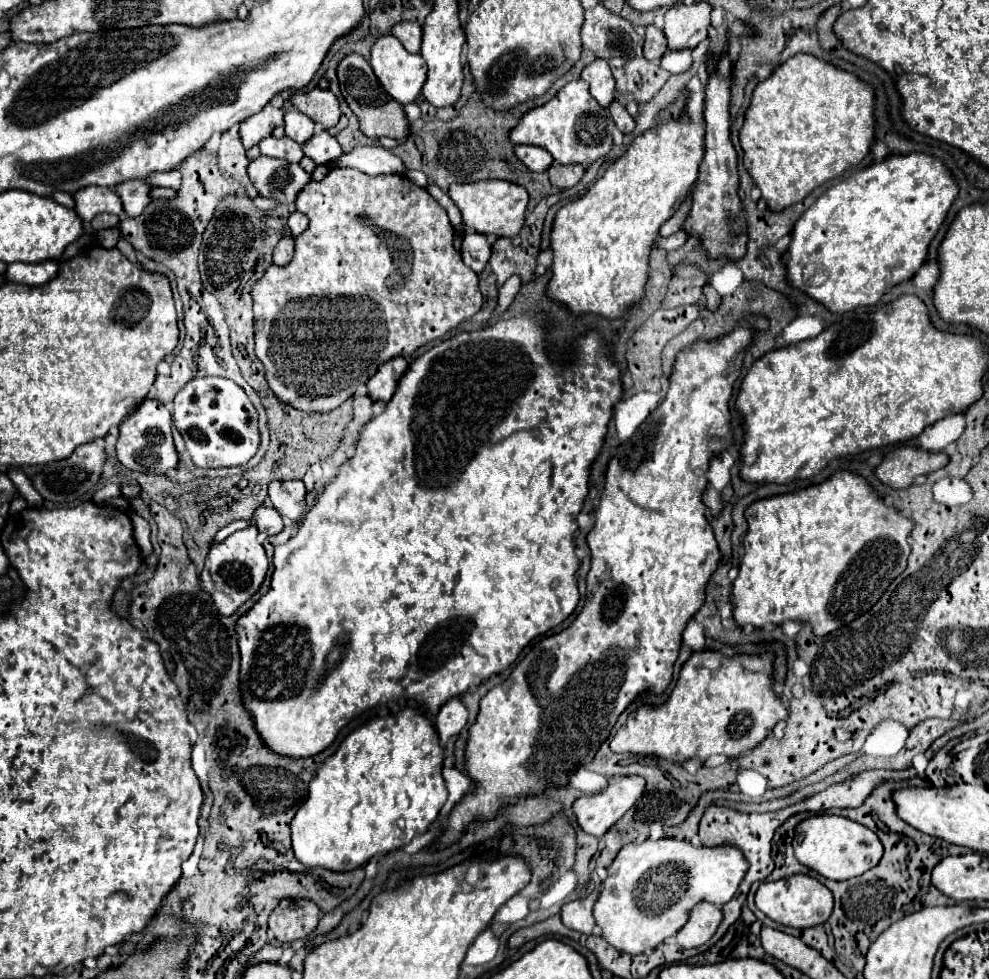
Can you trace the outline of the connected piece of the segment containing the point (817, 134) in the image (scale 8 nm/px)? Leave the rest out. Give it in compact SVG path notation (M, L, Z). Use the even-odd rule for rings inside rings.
M796 54L792 58L788 58L786 62L782 62L766 80L762 80L756 88L754 88L754 94L752 94L752 100L750 100L750 106L746 108L744 112L744 126L740 128L740 146L744 150L744 168L748 170L748 174L752 176L752 182L754 186L760 188L762 192L762 200L766 202L768 210L784 210L796 202L800 202L802 198L806 198L816 186L840 176L844 170L848 170L850 166L856 166L868 152L870 152L870 146L874 142L874 92L868 84L864 84L862 80L858 80L854 74L850 72L844 72L840 68L834 68L832 64L828 62L822 62L822 60L816 60L814 56L810 54Z

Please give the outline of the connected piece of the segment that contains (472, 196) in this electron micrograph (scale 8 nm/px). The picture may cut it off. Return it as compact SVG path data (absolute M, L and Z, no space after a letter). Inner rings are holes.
M478 180L470 184L452 184L450 198L460 208L464 226L480 234L496 236L514 236L524 224L524 212L528 204L528 192L518 184L508 184L506 180Z

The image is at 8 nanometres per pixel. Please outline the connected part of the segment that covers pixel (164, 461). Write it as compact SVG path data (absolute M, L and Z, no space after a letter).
M144 400L138 410L120 424L120 436L116 444L118 460L136 472L146 472L146 474L166 474L170 468L176 468L178 464L178 452L172 442L172 414L164 408L162 402L158 400Z

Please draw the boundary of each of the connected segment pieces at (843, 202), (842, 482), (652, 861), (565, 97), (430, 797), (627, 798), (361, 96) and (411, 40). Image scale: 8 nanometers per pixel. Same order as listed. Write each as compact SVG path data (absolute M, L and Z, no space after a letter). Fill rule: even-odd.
M892 154L888 156L886 160L882 162L874 162L872 166L866 166L858 172L854 172L850 178L834 184L832 188L828 188L794 224L790 236L792 236L792 242L788 246L788 284L802 290L804 294L808 294L812 300L820 302L822 306L826 306L830 312L834 314L842 314L842 312L850 312L858 306L874 306L886 292L886 288L890 284L900 284L904 280L910 280L914 276L914 272L924 264L924 258L926 258L926 252L928 252L928 244L932 242L934 234L938 232L938 228L942 226L944 218L946 218L946 212L950 208L950 204L954 202L954 198L958 196L958 186L952 178L952 174L946 170L946 166L928 156L928 154Z
M836 472L830 480L818 484L818 486L808 486L802 488L794 494L782 494L782 496L770 496L764 500L758 500L754 504L748 506L746 510L746 520L748 520L748 532L742 540L744 546L744 556L740 560L740 572L738 578L732 584L732 618L740 628L746 628L746 624L752 624L754 628L764 628L768 624L780 626L786 620L798 620L802 624L808 624L814 632L814 636L826 636L846 624L850 624L852 620L856 620L858 616L866 614L884 594L884 590L890 586L890 582L902 574L906 570L906 560L910 554L910 544L908 544L908 534L912 530L912 520L902 516L894 506L884 506L882 500L876 496L876 492L872 490L872 486L858 474L854 472Z
M660 838L656 842L646 840L642 844L626 844L612 866L608 868L608 878L602 882L600 898L594 904L594 918L596 924L602 928L602 936L612 944L616 950L626 954L644 954L654 950L660 942L668 936L674 936L684 922L688 920L688 912L700 902L706 900L710 904L726 904L738 890L744 874L748 870L748 862L738 848L720 846L720 848L706 848L694 846L686 840L676 838ZM684 868L690 868L690 876L686 876Z
M576 80L560 88L550 102L526 112L520 124L510 132L510 140L514 144L542 146L560 164L592 164L610 152L612 128L614 122L608 110L590 96L584 80Z
M404 708L398 714L390 714L386 718L376 718L372 722L368 722L366 726L358 728L356 732L352 732L340 744L340 748L336 750L336 754L332 754L330 758L326 758L326 762L320 766L318 774L310 782L310 790L308 790L306 802L300 806L300 810L292 818L292 850L294 850L296 860L302 862L308 868L316 868L318 866L318 868L334 870L334 872L346 872L346 870L354 870L354 868L366 864L376 854L404 848L414 836L424 834L428 830L428 826L438 818L438 812L440 812L440 808L444 806L444 802L448 798L448 790L446 790L444 778L440 774L440 770L442 770L442 758L444 758L444 752L442 752L442 746L438 742L438 734L436 734L434 726L430 724L430 720L424 714L420 714L420 712L416 712L412 708Z
M626 776L614 780L604 792L592 796L580 796L572 804L578 826L590 836L604 836L612 824L616 824L626 810L644 794L644 778Z
M356 52L346 54L338 66L336 66L336 74L338 74L338 82L340 82L340 92L344 96L344 100L348 102L350 110L356 114L358 122L360 122L360 130L370 136L370 138L406 138L408 136L408 122L406 122L406 114L402 110L402 106L392 100L384 88L380 86L374 70L370 68L368 60Z
M404 20L404 22L400 22L400 24L394 24L394 26L392 26L392 36L396 36L408 52L412 52L412 54L418 54L418 52L420 52L422 26L420 26L418 22Z

